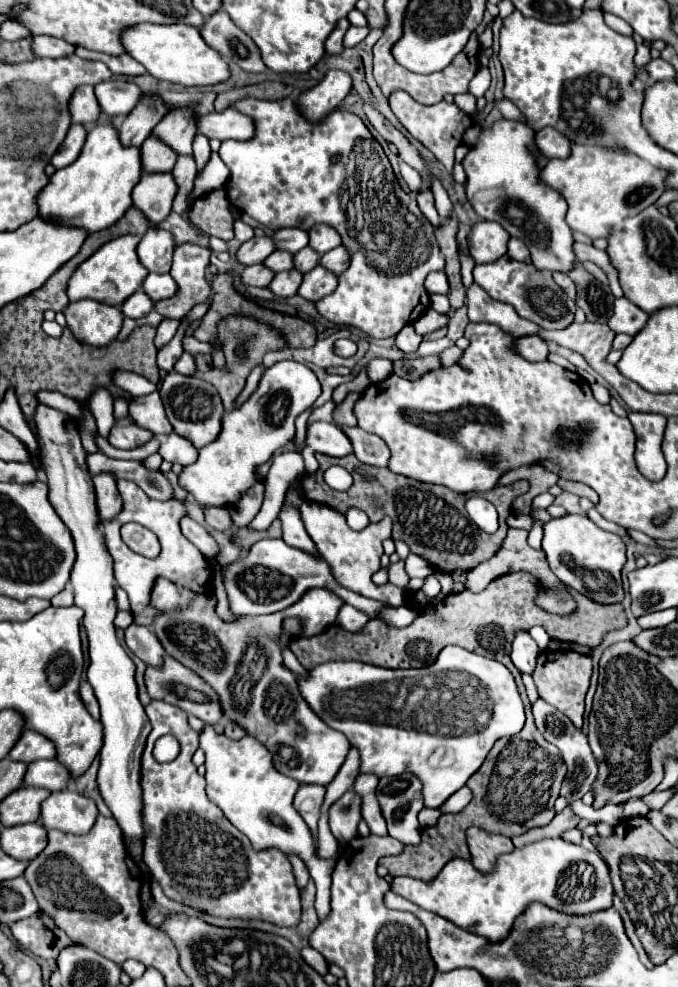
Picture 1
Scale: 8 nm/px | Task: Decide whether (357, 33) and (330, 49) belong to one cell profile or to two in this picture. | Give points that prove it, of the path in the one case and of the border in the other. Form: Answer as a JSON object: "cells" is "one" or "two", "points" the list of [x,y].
{"cells":"two","points":[[346,48],[344,46],[343,39],[345,33],[349,30],[350,25]]}

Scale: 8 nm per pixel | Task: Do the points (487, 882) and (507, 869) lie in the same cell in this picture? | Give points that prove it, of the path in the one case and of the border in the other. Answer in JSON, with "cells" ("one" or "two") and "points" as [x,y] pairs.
{"cells":"one","points":[[497,878]]}

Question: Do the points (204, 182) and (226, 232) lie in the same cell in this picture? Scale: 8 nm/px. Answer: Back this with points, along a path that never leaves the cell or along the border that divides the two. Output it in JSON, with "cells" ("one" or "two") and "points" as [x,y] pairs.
{"cells":"two","points":[[202,232],[191,221],[190,214],[193,210],[193,205],[196,200],[204,197],[206,194],[210,194],[211,191],[224,187]]}

